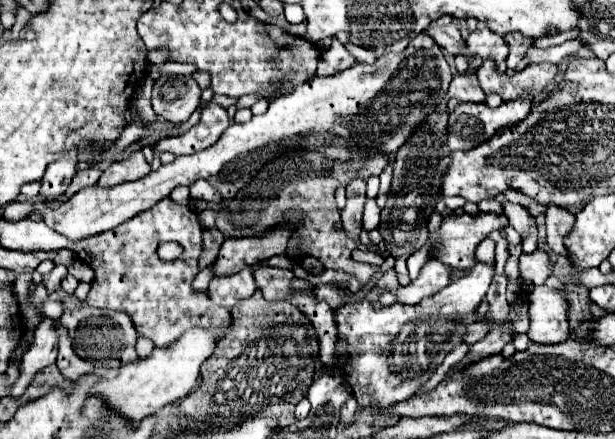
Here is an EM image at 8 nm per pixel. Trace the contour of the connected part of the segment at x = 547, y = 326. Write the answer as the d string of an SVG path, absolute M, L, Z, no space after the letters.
M534 286L530 292L530 330L528 338L536 344L560 344L568 340L570 326L566 320L568 304L558 290Z

